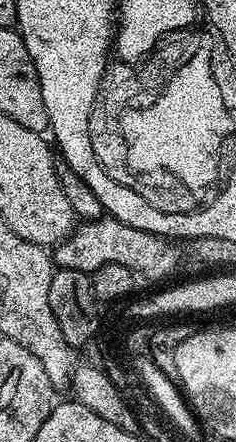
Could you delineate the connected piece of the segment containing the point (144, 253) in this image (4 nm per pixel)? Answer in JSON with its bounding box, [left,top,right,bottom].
[53,216,179,282]

